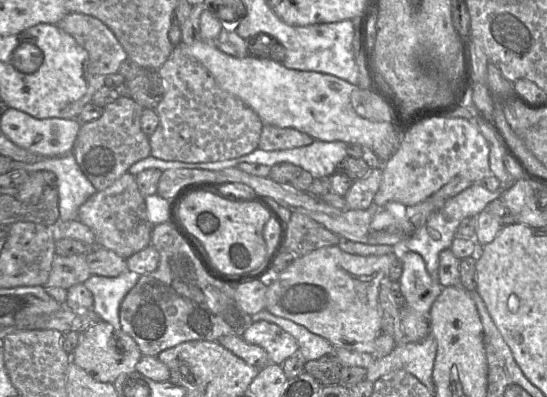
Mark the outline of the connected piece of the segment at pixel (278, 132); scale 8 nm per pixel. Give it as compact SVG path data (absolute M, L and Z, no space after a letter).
M263 124L258 148L264 151L280 151L313 143L315 139L294 128L280 128Z

